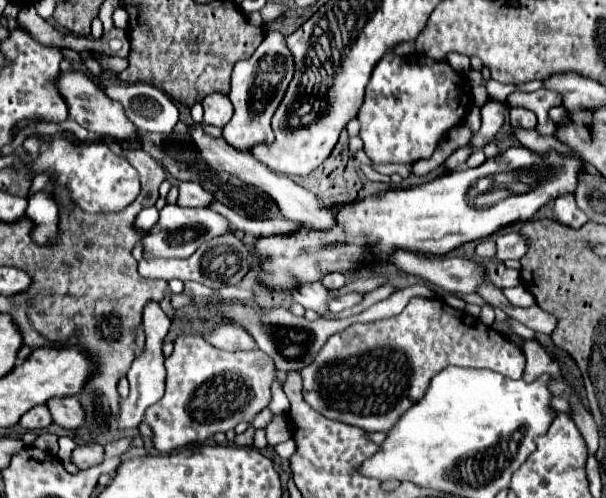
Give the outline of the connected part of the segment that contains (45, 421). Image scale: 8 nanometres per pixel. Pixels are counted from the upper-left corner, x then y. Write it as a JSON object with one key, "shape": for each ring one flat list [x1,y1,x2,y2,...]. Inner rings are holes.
{"shape":[[35,406,33,410,29,410,27,414,21,416,19,424,25,430,45,430,51,426,51,422,53,422,53,418,51,418,49,408,47,406]]}

